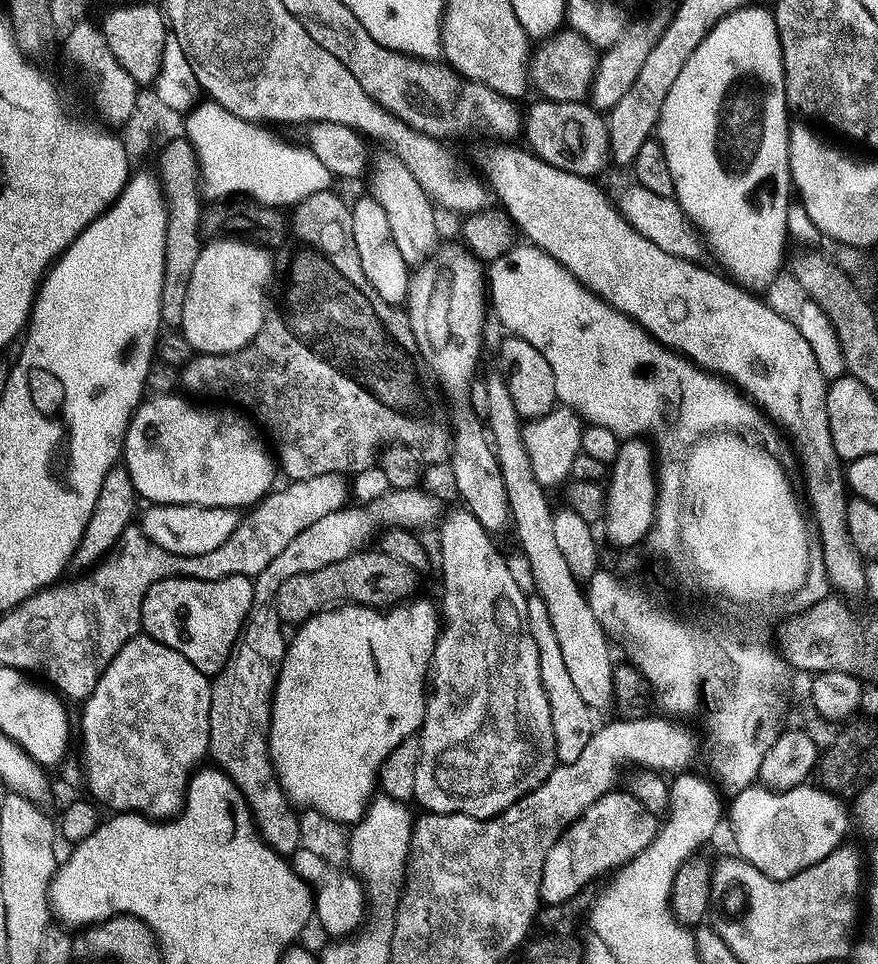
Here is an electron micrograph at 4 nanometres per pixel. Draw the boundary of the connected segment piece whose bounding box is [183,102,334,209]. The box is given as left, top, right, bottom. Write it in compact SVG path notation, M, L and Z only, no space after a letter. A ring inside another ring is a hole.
M202 102L197 103L195 107L191 109L183 117L184 120L184 128L186 131L186 138L191 142L194 146L194 150L196 151L196 157L198 158L198 162L200 163L200 183L202 185L202 192L205 197L208 198L232 198L239 194L241 197L255 200L257 204L269 204L272 208L283 209L285 207L284 204L288 204L287 206L295 206L300 203L301 200L305 200L306 198L310 198L310 194L318 194L319 192L329 191L333 187L334 177L330 174L330 170L326 170L319 158L316 158L312 153L311 149L307 146L301 146L301 148L295 148L292 144L283 144L282 141L279 140L276 136L271 136L269 129L267 127L261 126L259 124L253 124L247 120L240 120L238 117L230 114L225 108L220 107L218 104L214 104L211 102Z

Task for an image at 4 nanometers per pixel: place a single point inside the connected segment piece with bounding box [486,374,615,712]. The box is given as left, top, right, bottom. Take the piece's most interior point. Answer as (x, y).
(584, 646)

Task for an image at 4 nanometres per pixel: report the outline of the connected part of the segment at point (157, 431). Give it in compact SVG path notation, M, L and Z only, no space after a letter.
M156 396L153 400L145 399L132 413L132 420L124 435L122 465L128 471L135 495L141 501L149 500L146 502L152 506L191 504L204 508L226 507L237 510L247 509L263 500L274 488L274 460L261 433L239 411L229 410L224 406L199 408L196 405L199 403L180 396Z

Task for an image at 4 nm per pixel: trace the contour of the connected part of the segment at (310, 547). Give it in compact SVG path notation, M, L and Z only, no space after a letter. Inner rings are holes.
M419 487L412 489L398 489L396 491L389 490L384 496L380 496L377 500L365 503L363 506L345 506L339 508L334 514L326 514L326 518L318 518L318 522L314 522L314 526L306 526L306 530L302 530L302 534L298 534L298 538L294 538L294 542L290 542L290 546L286 546L282 550L282 554L278 554L278 558L274 558L270 562L270 566L266 566L266 570L262 570L254 578L252 585L252 609L248 612L248 618L244 621L244 628L240 631L240 637L236 639L236 644L232 648L232 653L228 656L228 661L222 666L222 670L217 672L214 679L211 681L212 693L210 694L210 734L208 735L208 750L207 755L212 756L211 763L220 771L225 772L227 776L234 782L234 786L238 786L238 790L242 794L242 798L248 803L248 809L252 811L252 820L256 824L256 830L260 833L261 838L268 843L279 856L285 858L291 858L294 853L300 849L299 844L299 815L297 809L294 807L291 800L289 800L287 794L282 790L282 786L278 782L276 777L276 771L272 765L272 755L268 749L268 735L270 734L270 726L272 725L272 696L276 693L276 682L280 679L280 667L284 665L284 653L286 651L286 635L284 636L285 629L282 627L282 621L280 615L276 613L276 591L278 586L282 582L286 582L290 578L294 578L294 574L306 574L307 572L313 572L314 570L322 570L322 566L330 566L330 562L338 562L344 560L348 556L352 556L355 552L361 551L365 547L364 544L368 540L368 535L372 531L375 533L377 530L385 530L389 528L404 528L407 530L424 530L429 526L435 525L437 521L441 519L442 511L440 512L440 504L435 495L425 490L421 490Z

